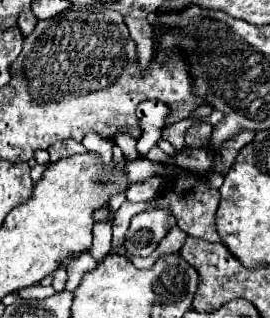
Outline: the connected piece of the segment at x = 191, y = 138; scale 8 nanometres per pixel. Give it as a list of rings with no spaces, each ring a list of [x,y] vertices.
[[[199,121],[187,129],[185,143],[187,147],[207,147],[209,145],[207,137],[211,137],[211,123]]]

